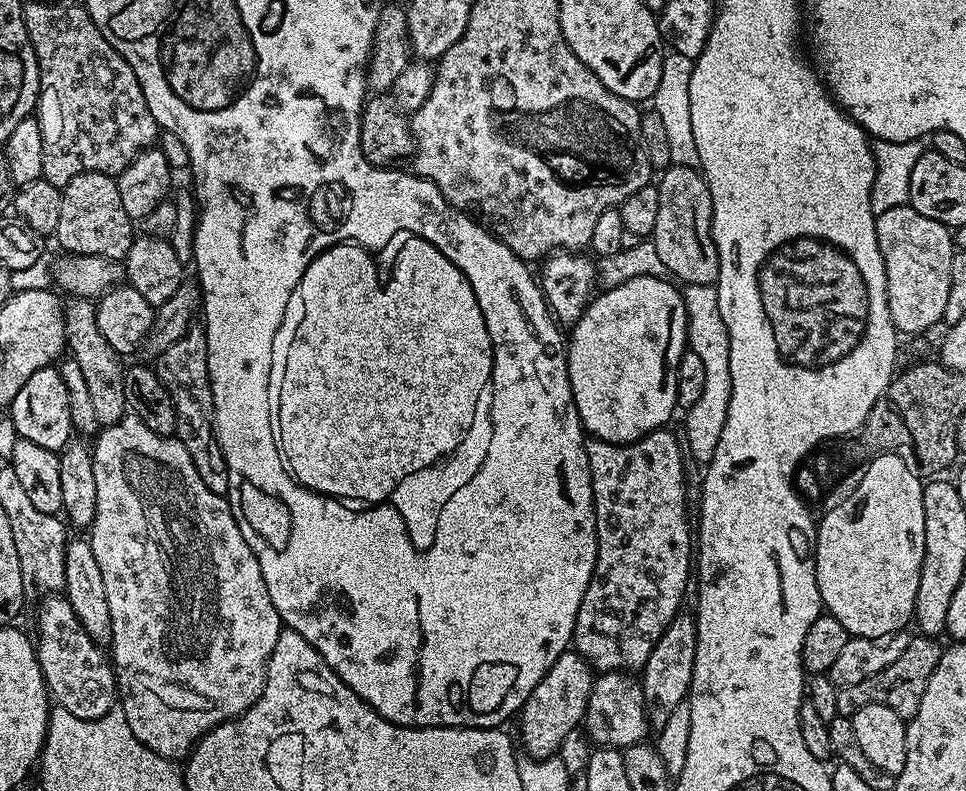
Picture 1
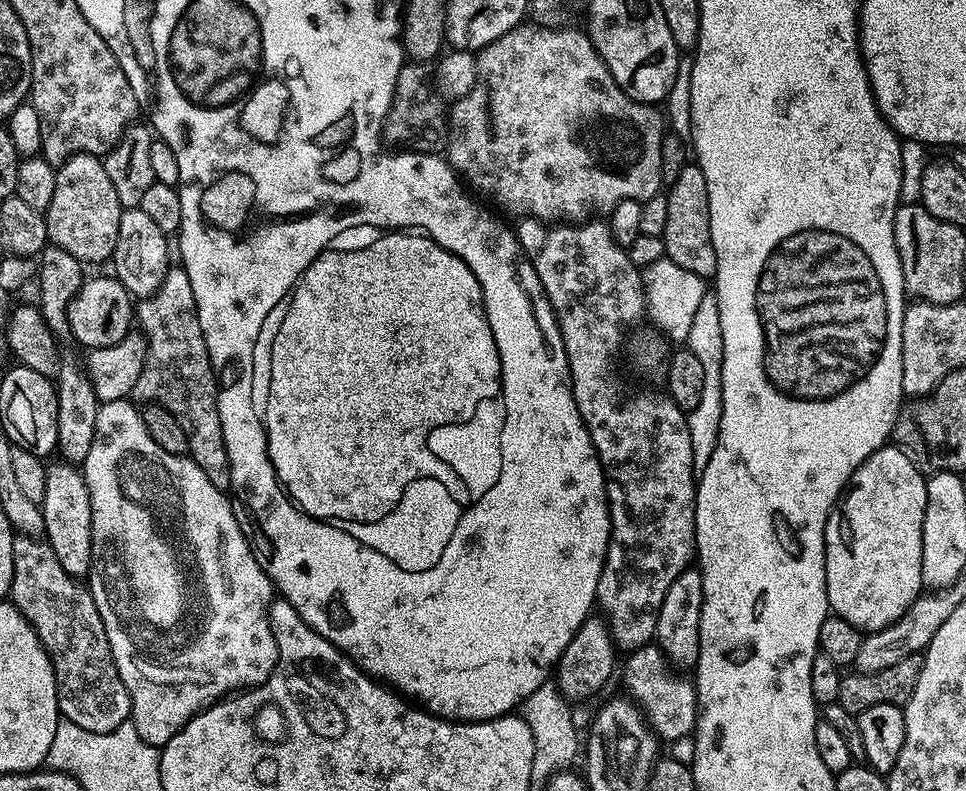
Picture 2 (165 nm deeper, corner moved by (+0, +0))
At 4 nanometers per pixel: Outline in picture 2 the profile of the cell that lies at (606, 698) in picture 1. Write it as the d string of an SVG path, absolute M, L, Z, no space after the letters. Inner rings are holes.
M655 642L642 645L629 656L632 657L624 668L624 680L632 691L631 699L642 709L653 733L666 742L692 736L698 715L695 683L689 677L687 680L676 673L679 671L673 667L663 649Z

